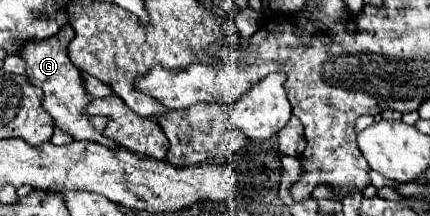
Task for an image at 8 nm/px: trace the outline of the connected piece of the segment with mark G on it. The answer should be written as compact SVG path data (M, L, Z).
M65 27L59 35L55 35L55 39L45 39L43 43L27 43L27 47L23 47L23 51L19 51L19 55L27 61L27 77L31 79L31 83L35 83L37 87L43 89L43 93L45 93L43 107L53 117L53 121L59 129L63 129L65 133L69 133L73 139L79 139L79 141L93 141L93 143L101 143L109 149L121 149L117 143L113 143L113 139L103 135L107 121L109 121L107 117L83 113L87 109L87 105L91 103L91 97L85 91L85 81L81 77L81 71L71 63L71 59L67 55L67 47L73 41L73 37L75 37L73 27Z

